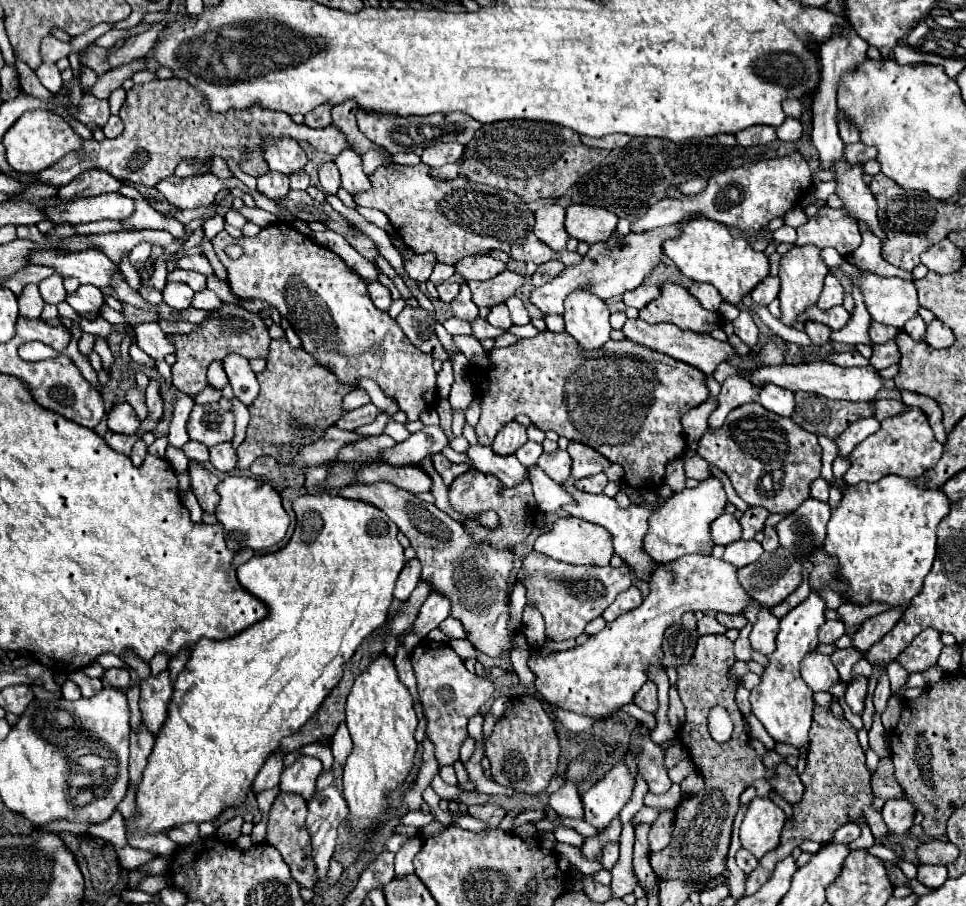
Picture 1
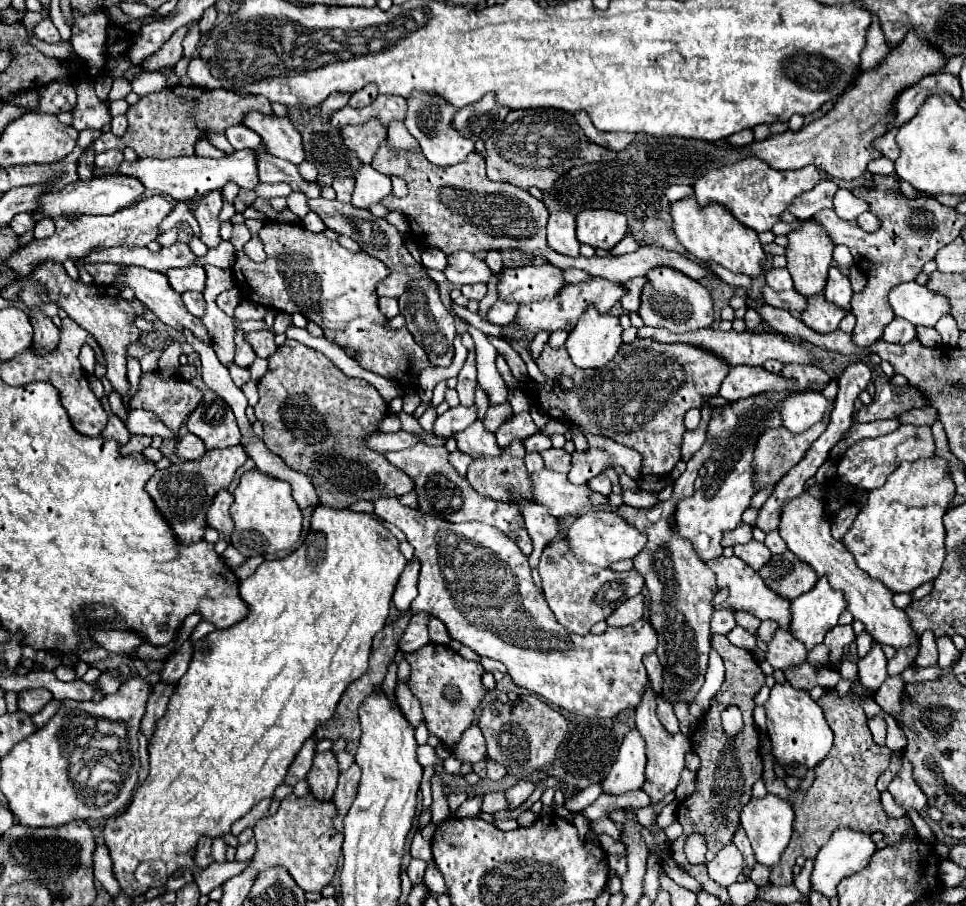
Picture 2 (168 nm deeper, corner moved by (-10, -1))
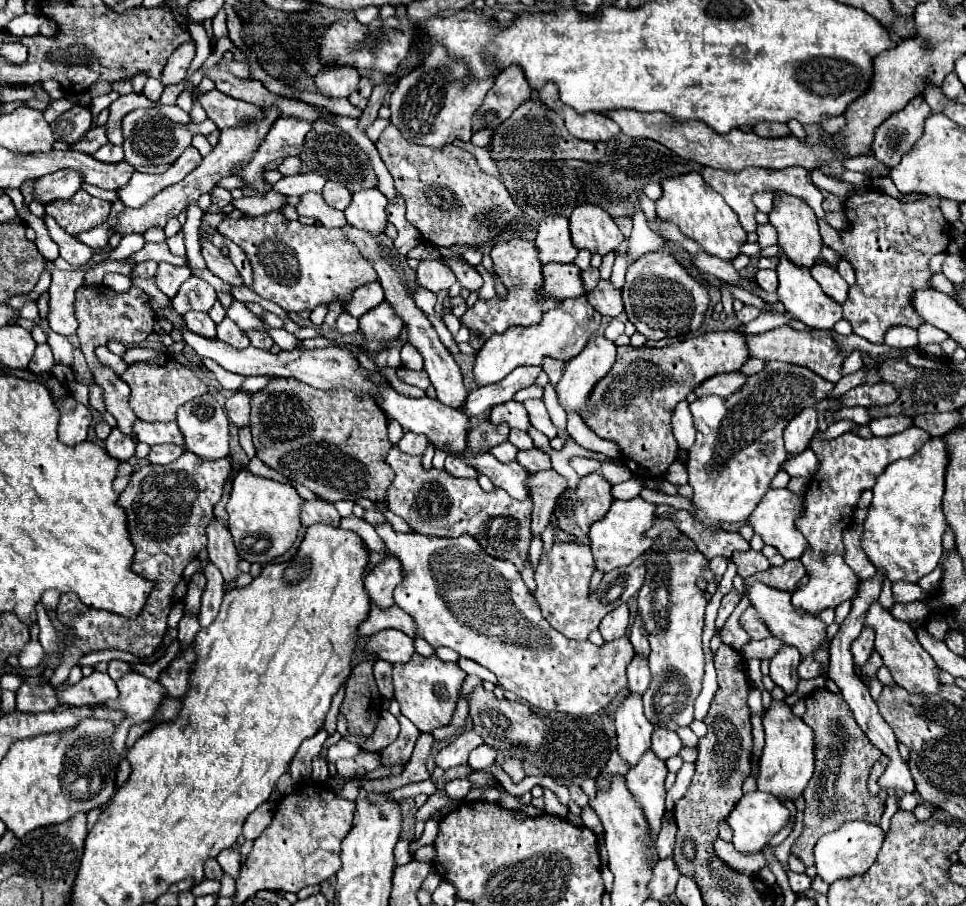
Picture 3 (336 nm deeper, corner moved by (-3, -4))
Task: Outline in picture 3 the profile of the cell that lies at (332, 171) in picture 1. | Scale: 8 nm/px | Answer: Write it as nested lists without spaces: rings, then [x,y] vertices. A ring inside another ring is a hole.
[[[326,182],[326,186],[324,186],[324,200],[326,200],[328,206],[332,206],[336,210],[344,210],[352,202],[352,192],[346,190],[338,182]]]

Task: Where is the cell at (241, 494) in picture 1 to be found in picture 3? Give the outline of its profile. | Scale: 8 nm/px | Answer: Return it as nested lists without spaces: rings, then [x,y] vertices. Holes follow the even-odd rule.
[[[246,470],[238,472],[238,476],[232,482],[232,492],[230,492],[226,510],[230,514],[230,520],[228,520],[230,532],[240,558],[252,564],[254,562],[268,564],[274,558],[282,556],[298,536],[302,504],[304,504],[304,498],[290,484],[280,484],[268,478],[260,478]]]

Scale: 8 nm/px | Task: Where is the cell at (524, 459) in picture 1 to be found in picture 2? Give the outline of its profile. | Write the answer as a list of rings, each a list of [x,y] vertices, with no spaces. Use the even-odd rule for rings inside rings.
[[[535,433],[535,435],[527,437],[523,441],[523,445],[525,445],[525,451],[529,451],[529,453],[541,453],[541,451],[551,447],[551,439],[545,437],[543,433]]]

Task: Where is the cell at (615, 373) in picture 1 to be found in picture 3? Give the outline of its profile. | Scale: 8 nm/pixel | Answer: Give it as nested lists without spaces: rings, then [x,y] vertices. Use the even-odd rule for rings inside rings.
[[[710,332],[664,348],[618,346],[612,370],[596,384],[596,388],[590,394],[588,410],[584,412],[584,422],[600,438],[612,440],[622,448],[624,464],[636,478],[660,478],[666,474],[668,466],[678,458],[678,444],[670,424],[674,406],[686,400],[686,394],[690,394],[702,380],[722,372],[738,372],[742,364],[748,360],[748,356],[750,354],[746,352],[746,340],[742,340],[742,334],[738,332]]]

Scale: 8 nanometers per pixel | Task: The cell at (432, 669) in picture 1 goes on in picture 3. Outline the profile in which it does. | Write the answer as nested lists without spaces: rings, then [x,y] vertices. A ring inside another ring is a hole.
[[[414,654],[406,664],[392,666],[396,702],[400,704],[402,714],[412,720],[420,732],[434,732],[434,728],[446,726],[452,720],[458,702],[458,690],[464,678],[466,672],[456,662],[442,662],[436,656],[424,658],[420,654]]]

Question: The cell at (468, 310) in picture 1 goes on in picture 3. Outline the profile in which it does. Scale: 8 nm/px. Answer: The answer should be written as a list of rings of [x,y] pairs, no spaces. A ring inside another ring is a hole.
[[[442,256],[442,262],[446,266],[450,266],[450,270],[456,274],[458,282],[462,284],[462,288],[468,288],[468,290],[482,288],[482,276],[468,262],[462,262],[460,258],[446,258],[446,256]]]

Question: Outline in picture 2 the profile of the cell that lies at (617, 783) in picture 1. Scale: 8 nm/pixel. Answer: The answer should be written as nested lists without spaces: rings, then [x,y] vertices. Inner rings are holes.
[[[633,729],[617,755],[609,775],[603,779],[601,787],[607,795],[623,795],[627,791],[637,791],[645,783],[645,743],[637,729]]]

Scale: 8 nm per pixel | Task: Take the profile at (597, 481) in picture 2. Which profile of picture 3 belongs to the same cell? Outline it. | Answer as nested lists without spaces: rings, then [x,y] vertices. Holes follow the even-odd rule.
[[[598,472],[582,476],[574,490],[568,488],[558,498],[554,506],[556,526],[576,538],[588,536],[590,524],[602,519],[610,510],[614,500],[611,490],[610,482]]]

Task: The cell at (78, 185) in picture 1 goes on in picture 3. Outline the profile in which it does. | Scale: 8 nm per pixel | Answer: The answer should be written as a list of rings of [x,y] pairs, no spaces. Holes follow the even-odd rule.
[[[104,144],[102,148],[98,148],[94,154],[92,154],[96,160],[100,162],[122,162],[124,160],[124,152],[122,152],[122,146],[114,146],[114,144]]]

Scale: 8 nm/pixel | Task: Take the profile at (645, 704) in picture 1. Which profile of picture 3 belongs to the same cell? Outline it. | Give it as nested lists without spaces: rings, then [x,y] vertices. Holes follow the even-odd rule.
[[[654,728],[650,750],[654,750],[654,754],[660,760],[666,762],[670,756],[676,756],[680,752],[680,748],[682,748],[682,742],[680,742],[676,732],[670,732],[664,728]]]

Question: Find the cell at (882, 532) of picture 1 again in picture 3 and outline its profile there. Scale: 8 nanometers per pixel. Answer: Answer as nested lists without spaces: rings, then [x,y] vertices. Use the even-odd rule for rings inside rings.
[[[928,438],[914,456],[888,464],[876,478],[872,488],[874,498],[864,522],[862,546],[870,562],[882,570],[890,582],[918,582],[938,566],[942,536],[946,532],[942,514],[946,466],[948,450],[944,438]]]

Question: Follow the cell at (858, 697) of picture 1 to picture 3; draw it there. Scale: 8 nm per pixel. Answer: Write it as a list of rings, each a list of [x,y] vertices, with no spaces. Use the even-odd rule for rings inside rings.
[[[864,628],[862,634],[852,642],[852,654],[854,654],[856,666],[862,666],[868,660],[872,648],[874,648],[874,630]]]

